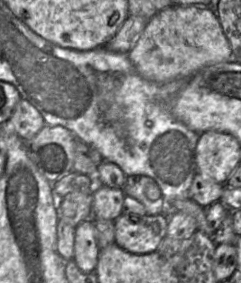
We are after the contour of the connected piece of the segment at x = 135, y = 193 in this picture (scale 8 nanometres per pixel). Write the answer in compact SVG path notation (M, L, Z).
M144 175L127 176L123 191L125 195L144 205L146 215L162 214L166 217L178 212L172 204L165 203L158 184L151 177Z

